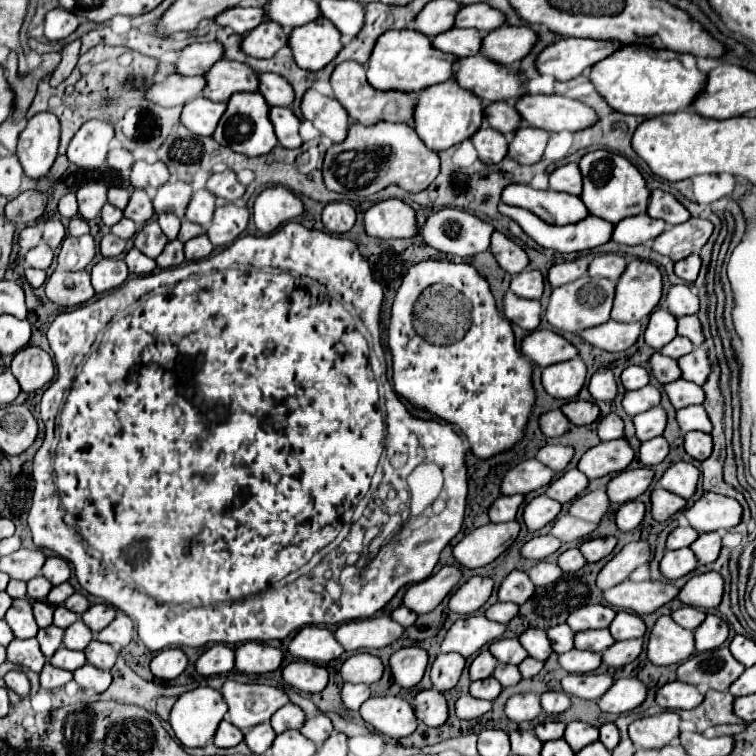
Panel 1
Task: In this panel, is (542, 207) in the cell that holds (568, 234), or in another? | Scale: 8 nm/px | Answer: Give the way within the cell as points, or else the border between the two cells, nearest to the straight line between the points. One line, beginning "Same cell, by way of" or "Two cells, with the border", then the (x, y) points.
Two cells, with the border (502, 202), (526, 209), (537, 215), (539, 219), (543, 219), (545, 223), (549, 223), (549, 225), (563, 226), (578, 223), (586, 219), (590, 214)

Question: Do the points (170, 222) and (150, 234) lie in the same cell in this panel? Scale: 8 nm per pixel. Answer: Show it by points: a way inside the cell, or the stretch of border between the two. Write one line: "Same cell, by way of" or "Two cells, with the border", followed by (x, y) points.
Two cells, with the border (156, 217), (156, 220), (159, 222), (159, 225), (163, 230), (163, 233), (167, 236), (167, 239), (170, 240)

